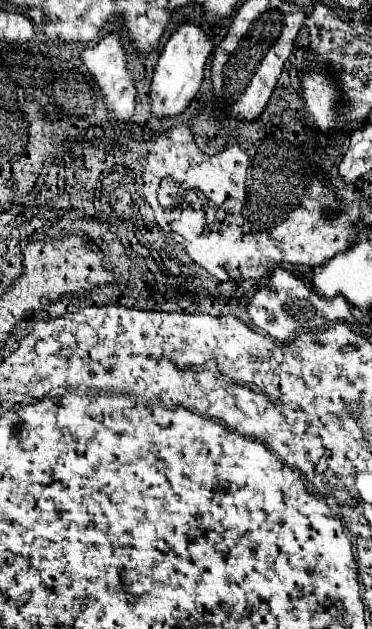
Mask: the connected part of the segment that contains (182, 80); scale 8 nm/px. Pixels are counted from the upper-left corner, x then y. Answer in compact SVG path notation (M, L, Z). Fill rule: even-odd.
M184 21L178 25L178 29L166 41L152 77L152 87L150 87L152 111L158 117L172 117L188 107L188 103L194 99L194 95L200 89L200 83L204 79L204 65L212 49L214 49L212 37L202 29L200 23Z

